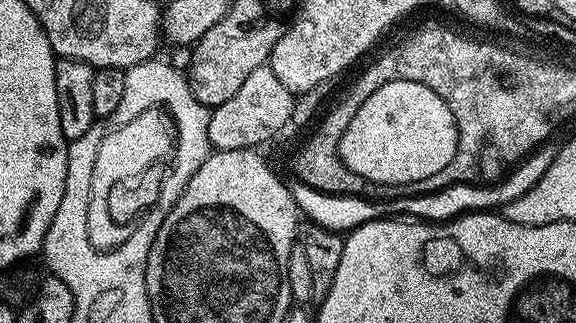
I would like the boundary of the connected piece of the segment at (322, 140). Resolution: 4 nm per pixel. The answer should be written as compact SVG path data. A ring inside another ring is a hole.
M362 87L362 99L335 98L325 108L324 114L317 120L318 128L311 133L310 140L294 155L294 175L298 181L324 194L355 195L368 200L376 200L374 183L362 179L360 173L352 173L352 169L348 169L348 165L344 165L344 161L338 155L338 142L344 129L348 129L352 117L356 117L356 109L360 109L360 105L364 105L364 101L372 97L372 93L376 93L376 88Z

